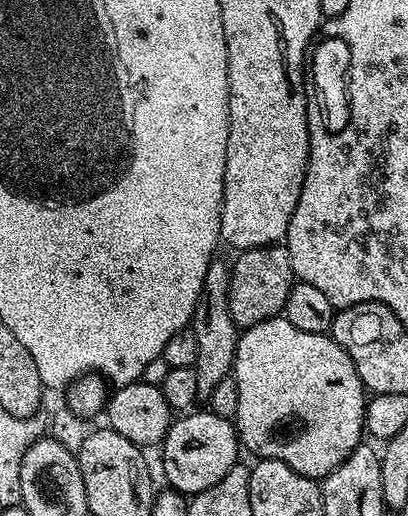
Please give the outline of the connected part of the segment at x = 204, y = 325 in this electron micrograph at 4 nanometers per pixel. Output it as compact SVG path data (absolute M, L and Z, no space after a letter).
M212 260L205 272L201 296L197 300L195 315L191 318L189 327L197 336L197 360L194 367L197 372L197 392L203 400L210 399L213 388L217 388L217 384L221 384L221 380L225 380L232 373L241 333L229 312L231 268L226 261L219 261Z

